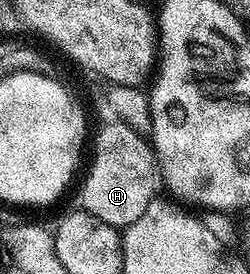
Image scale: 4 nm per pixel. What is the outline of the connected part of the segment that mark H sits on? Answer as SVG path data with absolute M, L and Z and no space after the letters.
M116 122L120 123L108 123L96 135L96 152L80 187L79 206L98 217L100 223L123 229L146 213L146 205L157 198L156 190L161 190L162 176L151 142L134 128L127 127L124 124L127 122Z

